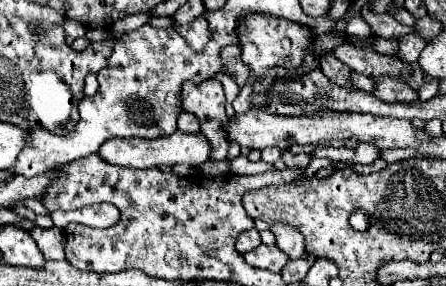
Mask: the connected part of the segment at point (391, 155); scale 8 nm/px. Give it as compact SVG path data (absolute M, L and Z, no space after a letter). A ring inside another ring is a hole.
M385 150L381 154L381 158L391 164L391 162L397 162L397 160L403 160L403 158L421 158L421 154L413 152L413 150Z

